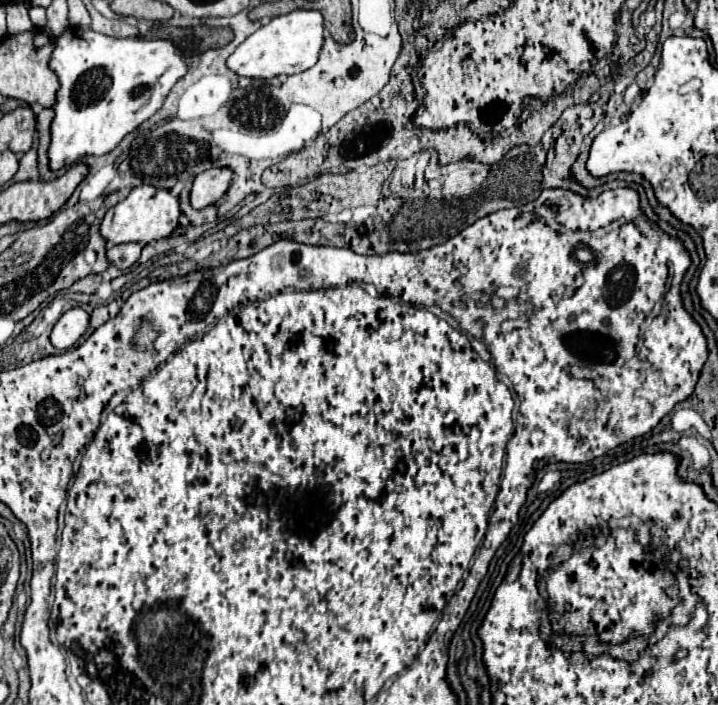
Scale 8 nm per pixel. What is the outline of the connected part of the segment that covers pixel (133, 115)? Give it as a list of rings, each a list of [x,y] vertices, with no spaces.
[[[68,28],[60,38],[56,38],[56,50],[52,52],[52,58],[50,58],[50,68],[58,74],[58,80],[60,80],[60,90],[58,90],[58,102],[54,104],[54,122],[52,122],[52,144],[50,144],[50,150],[48,150],[48,158],[50,158],[50,168],[52,170],[60,170],[62,166],[72,166],[76,164],[78,160],[82,160],[84,156],[88,154],[94,154],[94,156],[102,156],[110,150],[114,150],[120,140],[134,132],[142,122],[146,122],[166,100],[170,88],[186,74],[186,62],[182,60],[180,52],[174,48],[174,44],[170,40],[142,40],[142,38],[110,38],[110,36],[104,36],[104,34],[98,34],[90,28]]]

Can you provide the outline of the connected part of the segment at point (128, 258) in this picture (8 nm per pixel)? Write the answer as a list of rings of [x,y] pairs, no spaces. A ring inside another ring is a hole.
[[[116,244],[108,248],[106,256],[116,268],[126,270],[140,258],[140,250],[142,250],[140,244]]]

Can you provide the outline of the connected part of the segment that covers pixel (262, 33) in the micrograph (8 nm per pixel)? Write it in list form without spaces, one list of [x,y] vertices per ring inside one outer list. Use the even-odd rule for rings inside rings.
[[[294,10],[272,18],[260,30],[250,34],[228,58],[228,68],[240,76],[274,78],[280,74],[298,74],[318,62],[324,44],[324,18],[318,10]]]

